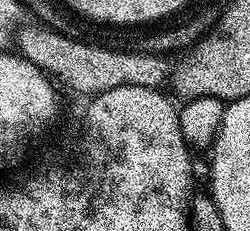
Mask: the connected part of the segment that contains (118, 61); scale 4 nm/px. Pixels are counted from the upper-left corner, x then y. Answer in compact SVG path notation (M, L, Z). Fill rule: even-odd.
M33 28L31 29L21 40L21 48L19 48L22 57L26 58L27 61L32 62L37 69L43 71L44 74L47 75L48 78L54 80L60 87L64 86L67 90L72 90L75 94L87 94L86 96L94 96L96 94L100 94L101 92L109 92L111 88L121 88L122 86L154 86L156 88L162 87L164 84L163 81L168 81L169 78L169 70L167 74L167 61L168 59L161 54L145 54L140 52L138 49L135 50L110 50L107 46L94 46L91 42L82 42L82 37L76 36L71 37L69 35L59 34L55 30L50 30L48 28Z

